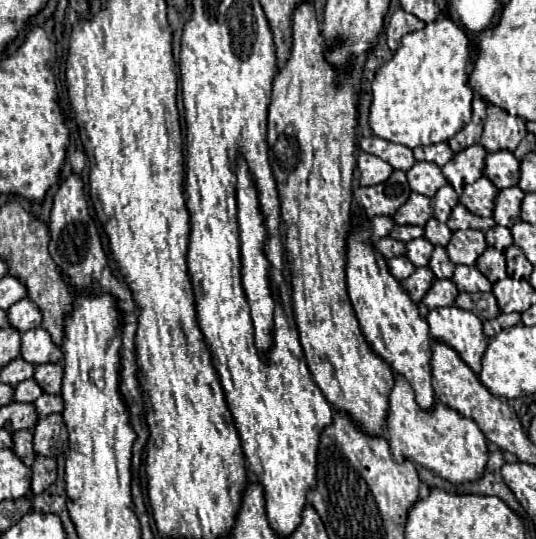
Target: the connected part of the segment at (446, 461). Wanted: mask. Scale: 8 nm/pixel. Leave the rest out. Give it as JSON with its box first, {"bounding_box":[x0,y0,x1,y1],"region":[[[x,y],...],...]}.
{"bounding_box":[387,376,489,484],"region":[[[401,376],[395,378],[395,388],[389,398],[387,434],[391,454],[397,462],[411,460],[415,464],[421,464],[451,484],[479,480],[489,460],[487,440],[473,420],[459,416],[455,410],[443,406],[441,402],[437,402],[429,412],[421,410],[415,402],[413,388]]]}

